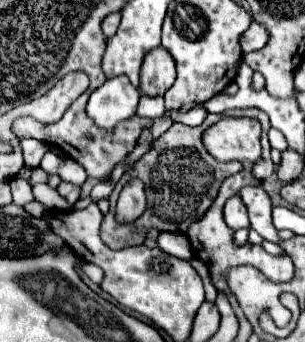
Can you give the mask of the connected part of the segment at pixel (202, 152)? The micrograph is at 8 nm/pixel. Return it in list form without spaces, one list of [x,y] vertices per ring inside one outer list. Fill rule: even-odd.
[[[258,108],[232,110],[232,112],[224,112],[224,114],[210,114],[210,116],[206,118],[206,122],[200,124],[198,128],[190,128],[190,126],[184,126],[184,124],[172,124],[168,132],[164,132],[158,140],[152,142],[152,148],[140,158],[140,162],[134,166],[134,170],[122,176],[122,180],[120,180],[116,192],[110,196],[110,212],[104,216],[102,226],[100,226],[100,238],[102,238],[102,242],[104,242],[106,246],[110,246],[110,248],[126,248],[126,246],[142,244],[144,238],[146,238],[144,230],[148,230],[148,228],[158,228],[158,230],[162,230],[162,232],[180,232],[180,234],[186,234],[188,228],[190,228],[190,224],[192,224],[192,222],[198,222],[198,220],[204,216],[204,212],[206,212],[206,210],[210,208],[210,204],[214,202],[220,184],[222,184],[228,176],[238,174],[238,172],[242,170],[240,162],[224,162],[224,164],[216,162],[216,160],[208,154],[208,150],[204,148],[204,144],[202,144],[202,132],[204,132],[208,126],[212,126],[214,122],[218,122],[220,116],[250,116],[250,118],[260,120],[260,124],[262,124],[262,134],[268,134],[268,130],[270,130],[268,116],[266,116],[264,112],[260,112]],[[130,178],[140,178],[140,180],[144,182],[144,186],[146,186],[146,198],[148,198],[148,206],[146,206],[146,210],[144,210],[144,214],[142,214],[140,218],[136,218],[132,224],[122,226],[120,222],[116,222],[116,216],[114,216],[114,204],[116,204],[118,190],[120,190],[120,188],[124,186],[124,182],[128,182]]]

